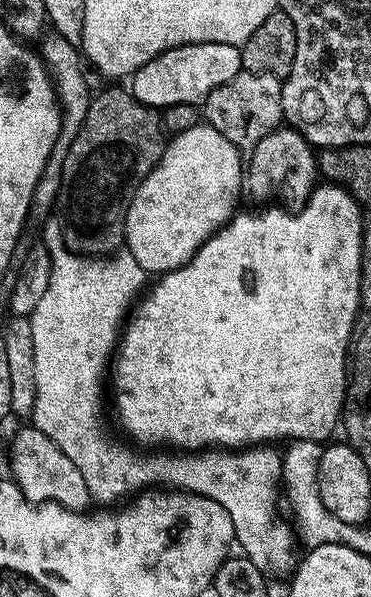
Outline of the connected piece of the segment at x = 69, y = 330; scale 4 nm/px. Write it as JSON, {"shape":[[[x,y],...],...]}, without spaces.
{"shape":[[[56,219],[45,225],[42,243],[54,258],[50,285],[46,285],[46,293],[30,317],[36,390],[31,422],[70,457],[97,504],[119,504],[123,495],[151,488],[152,482],[160,478],[164,482],[161,484],[169,488],[191,491],[222,505],[230,513],[232,534],[238,547],[240,543],[244,550],[243,558],[250,560],[269,580],[287,580],[294,570],[294,535],[291,530],[276,527],[272,520],[276,515],[276,490],[279,492],[282,487],[281,452],[276,452],[272,445],[256,445],[239,453],[208,449],[203,453],[180,453],[177,459],[172,455],[156,455],[160,453],[151,454],[154,456],[150,459],[139,459],[122,444],[107,439],[100,420],[100,390],[106,387],[106,368],[113,362],[126,316],[134,300],[145,290],[146,272],[127,253],[89,257],[73,251],[66,239],[64,243]]]}

